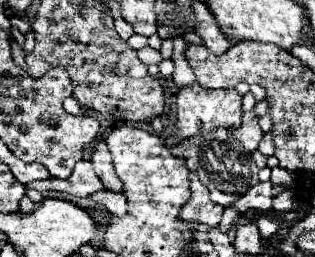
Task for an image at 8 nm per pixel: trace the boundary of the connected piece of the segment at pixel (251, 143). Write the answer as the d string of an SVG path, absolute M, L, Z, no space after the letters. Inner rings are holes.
M255 111L243 113L243 123L241 123L241 127L231 129L231 135L237 137L237 139L243 143L243 147L245 147L247 153L255 151L257 145L259 145L259 141L261 141L261 137L263 137L263 131L261 131L261 127L259 127L259 117L255 115Z

